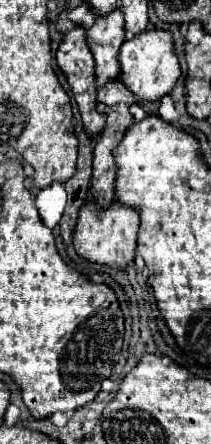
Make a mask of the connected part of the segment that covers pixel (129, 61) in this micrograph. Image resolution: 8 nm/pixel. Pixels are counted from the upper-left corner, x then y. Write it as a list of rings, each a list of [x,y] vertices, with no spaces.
[[[150,29],[134,35],[124,41],[120,47],[120,65],[122,65],[122,83],[136,95],[136,101],[156,101],[162,95],[170,93],[176,85],[182,69],[174,47],[174,37],[166,29]]]

